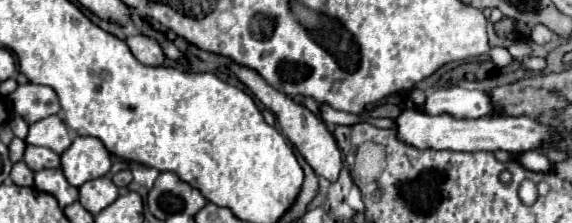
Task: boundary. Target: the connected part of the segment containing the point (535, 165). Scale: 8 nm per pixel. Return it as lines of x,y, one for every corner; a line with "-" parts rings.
537,151
524,152
520,154
520,164
532,172
547,173
551,169
551,164
545,155

